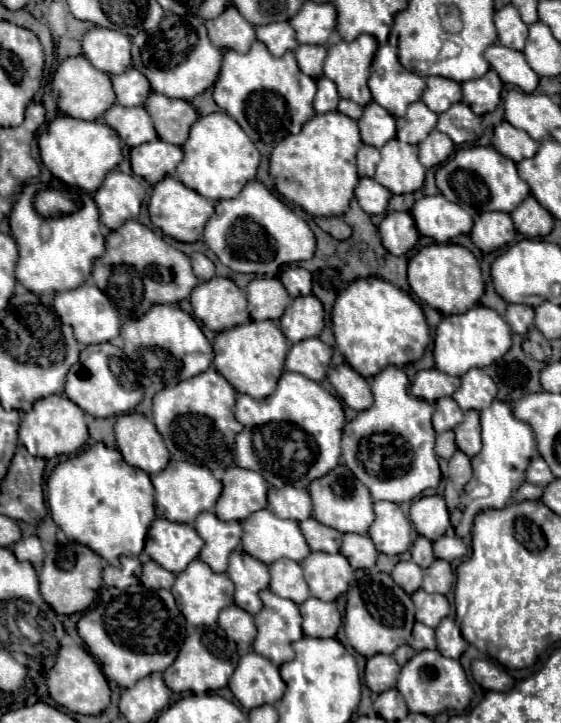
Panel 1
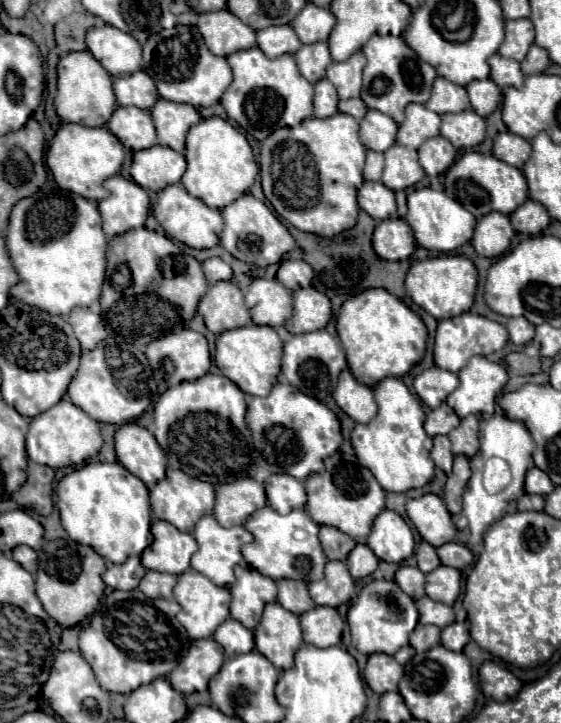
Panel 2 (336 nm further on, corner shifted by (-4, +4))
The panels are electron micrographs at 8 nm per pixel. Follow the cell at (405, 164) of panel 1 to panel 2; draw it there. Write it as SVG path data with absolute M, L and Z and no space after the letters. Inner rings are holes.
M394 144L384 152L386 168L382 174L382 184L390 190L404 190L418 184L424 178L424 170L418 164L418 152L408 146Z

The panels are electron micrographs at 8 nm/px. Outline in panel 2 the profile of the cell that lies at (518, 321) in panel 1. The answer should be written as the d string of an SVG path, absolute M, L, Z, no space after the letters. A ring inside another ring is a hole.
M510 318L506 328L510 334L510 340L516 346L524 346L526 342L530 342L534 338L534 326L526 318Z

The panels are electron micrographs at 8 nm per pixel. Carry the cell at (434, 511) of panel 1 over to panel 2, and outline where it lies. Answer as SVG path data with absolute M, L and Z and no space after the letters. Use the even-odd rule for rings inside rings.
M424 494L420 498L410 500L406 504L406 514L418 528L420 536L434 548L454 540L456 536L456 526L452 522L452 516L442 498L436 494Z

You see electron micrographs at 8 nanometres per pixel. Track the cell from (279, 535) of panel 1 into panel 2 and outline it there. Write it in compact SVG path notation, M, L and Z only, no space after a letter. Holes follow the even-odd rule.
M264 506L256 510L252 518L248 518L244 528L252 532L254 540L248 546L242 546L242 556L264 576L270 576L272 580L294 578L306 582L322 578L326 556L318 540L318 524L314 524L304 510L292 510L290 514L282 516L276 514L276 510L272 510L270 506Z

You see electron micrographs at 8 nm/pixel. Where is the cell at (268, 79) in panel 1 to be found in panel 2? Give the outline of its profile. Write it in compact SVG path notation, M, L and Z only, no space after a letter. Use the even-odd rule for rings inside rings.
M258 46L240 50L228 56L228 64L234 72L234 82L224 92L220 104L230 120L238 122L256 140L264 140L278 128L298 126L304 118L312 116L314 84L308 82L296 66L292 54L280 58L268 58Z

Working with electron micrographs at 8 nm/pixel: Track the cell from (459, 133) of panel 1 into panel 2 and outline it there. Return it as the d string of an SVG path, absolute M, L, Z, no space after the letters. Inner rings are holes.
M474 110L444 114L440 134L448 138L456 148L472 148L486 138L486 122Z

